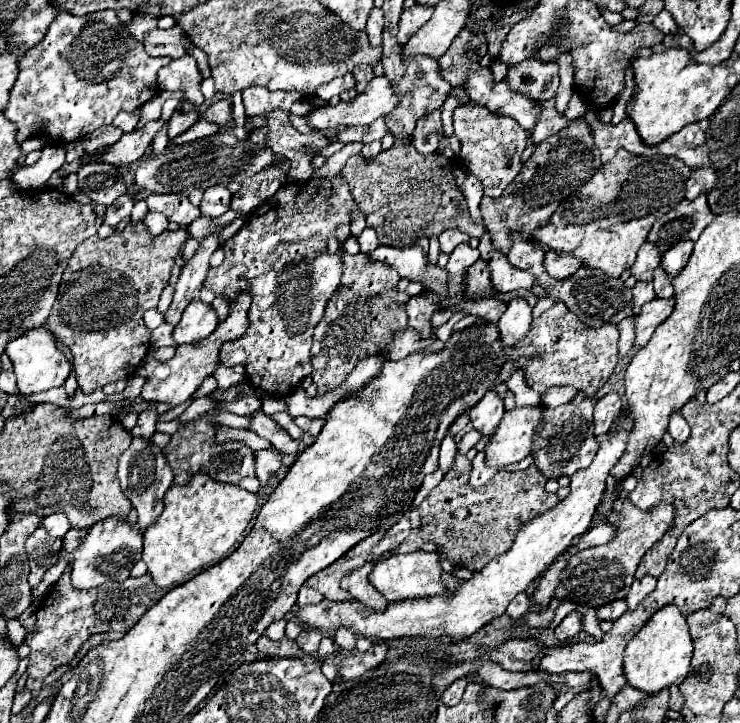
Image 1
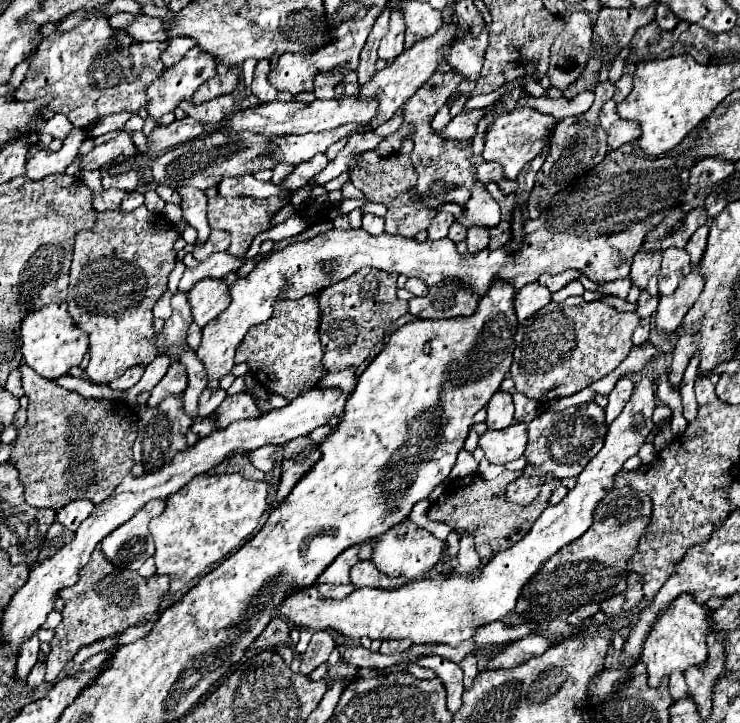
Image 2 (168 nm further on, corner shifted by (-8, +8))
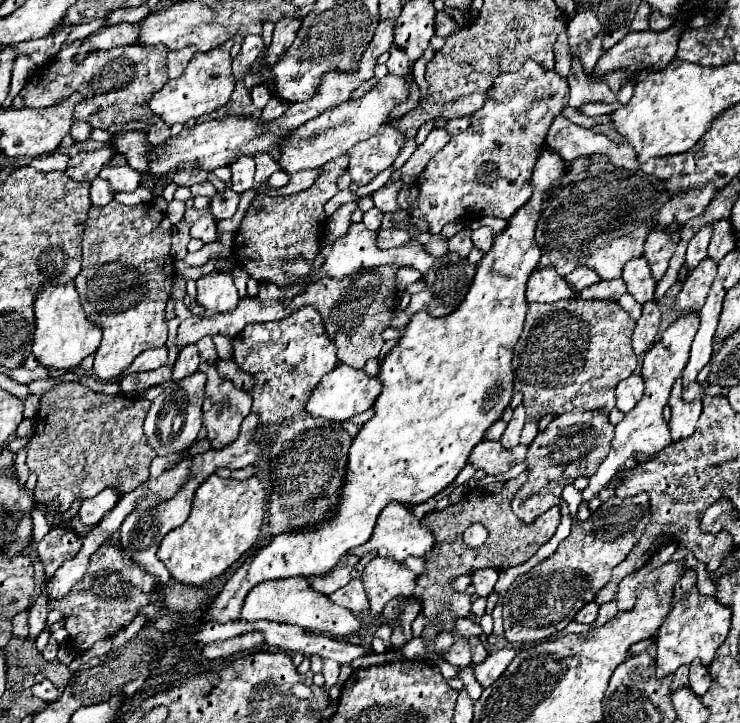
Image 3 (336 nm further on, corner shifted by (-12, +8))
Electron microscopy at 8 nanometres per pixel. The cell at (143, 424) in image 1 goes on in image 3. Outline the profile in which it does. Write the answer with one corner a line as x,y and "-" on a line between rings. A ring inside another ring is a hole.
194,344
190,346
184,346
178,354
178,360
174,364
174,372
172,372
172,382
178,382
178,380
184,380
188,376
192,376
196,370
198,370
198,364
200,364
200,354
198,354
198,348

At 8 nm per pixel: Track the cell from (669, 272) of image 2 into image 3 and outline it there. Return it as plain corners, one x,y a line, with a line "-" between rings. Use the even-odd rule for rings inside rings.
706,226
706,228
702,228
692,240
690,240
690,244
688,244
688,250
686,250
686,256
684,256
684,268
688,268
688,274
696,268
696,264
700,262
700,260
704,260
706,258
706,248
708,248
708,240
710,240
710,234
712,230
710,230
710,226

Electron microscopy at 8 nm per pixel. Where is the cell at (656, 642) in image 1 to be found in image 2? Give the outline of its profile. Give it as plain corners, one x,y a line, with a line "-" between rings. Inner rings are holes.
682,594
676,600
670,602
666,612
656,620
652,626
644,650
642,650
642,662
648,670
648,684
656,688
664,676
670,676
674,670
686,670
694,664
702,664
708,656
706,636
710,632
710,620
708,620
708,608
702,604
696,604
692,600
692,594

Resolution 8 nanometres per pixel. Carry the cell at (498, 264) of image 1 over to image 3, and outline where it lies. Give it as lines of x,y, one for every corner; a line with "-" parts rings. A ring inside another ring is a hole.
576,268
576,270
570,272
568,276
564,276
564,280
566,280
572,288
576,288
576,290
580,292
580,290
596,284
600,278
596,278
596,272
592,272
590,268

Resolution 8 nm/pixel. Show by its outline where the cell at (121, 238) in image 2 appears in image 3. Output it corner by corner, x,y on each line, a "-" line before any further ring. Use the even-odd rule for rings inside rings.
116,200
106,206
92,206
82,234
82,270
74,278
80,294
82,308
96,326
102,328
102,342
94,354
94,376
104,382
118,382
122,372
134,362
134,358
148,350
164,346
168,326
164,320
164,308
174,284
174,260
170,254
172,222
164,212
152,204
124,206

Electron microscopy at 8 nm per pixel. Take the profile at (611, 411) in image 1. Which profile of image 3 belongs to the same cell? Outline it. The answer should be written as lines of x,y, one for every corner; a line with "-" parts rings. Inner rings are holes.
632,374
630,378
620,380
618,388
616,388
616,408
622,410
624,414
630,412
634,408
634,404
642,398
642,392
644,392
642,376

